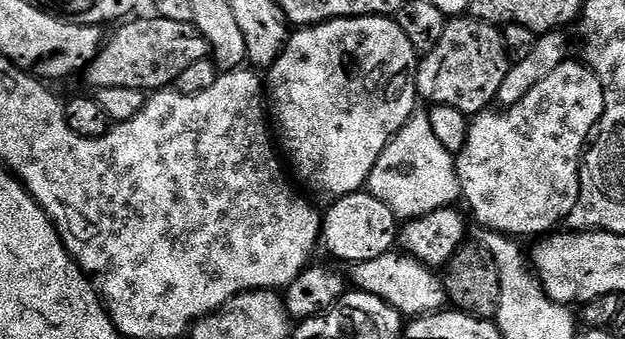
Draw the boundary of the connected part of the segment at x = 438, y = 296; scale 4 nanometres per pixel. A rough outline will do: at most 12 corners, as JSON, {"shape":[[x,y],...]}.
{"shape":[[412,255],[352,264],[351,283],[403,317],[446,310],[442,276]]}

